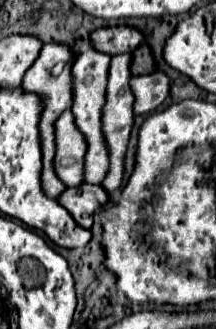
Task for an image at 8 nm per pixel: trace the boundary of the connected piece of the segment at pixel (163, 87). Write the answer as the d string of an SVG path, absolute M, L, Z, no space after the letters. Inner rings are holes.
M155 71L149 75L131 77L129 87L131 87L131 93L135 95L133 113L145 115L155 111L169 95L169 77L161 71Z

